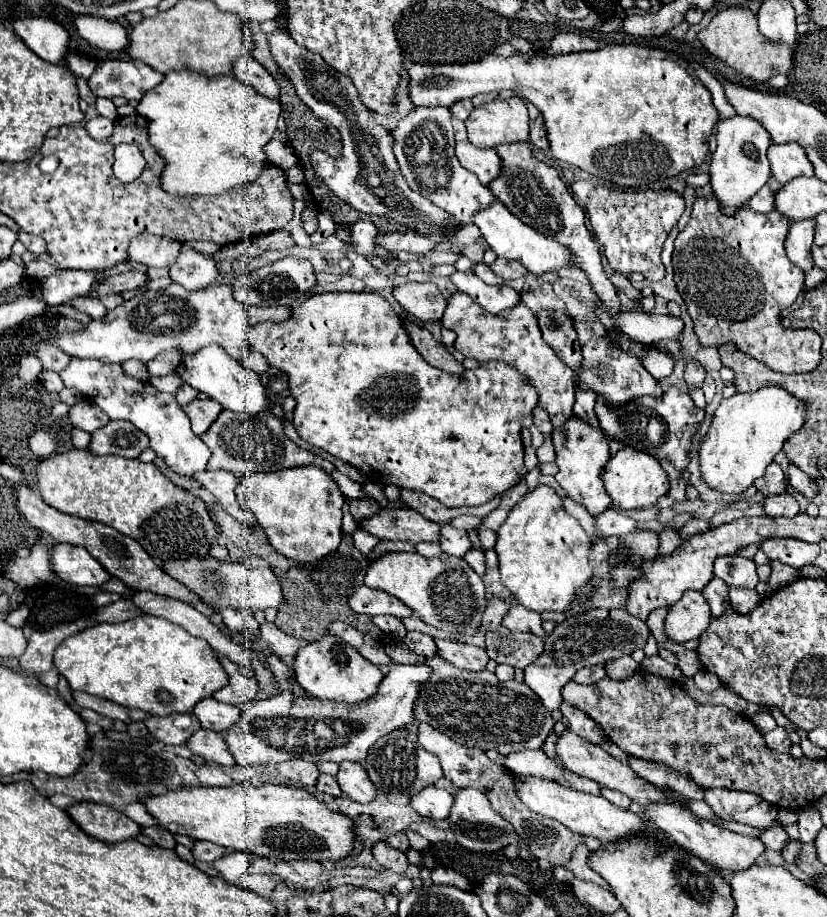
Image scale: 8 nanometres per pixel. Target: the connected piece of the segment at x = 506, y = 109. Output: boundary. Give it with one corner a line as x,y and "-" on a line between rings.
518,96
508,100
496,98
474,108
466,120
466,128
470,142
480,148
496,148
500,144
524,142
530,138
528,110

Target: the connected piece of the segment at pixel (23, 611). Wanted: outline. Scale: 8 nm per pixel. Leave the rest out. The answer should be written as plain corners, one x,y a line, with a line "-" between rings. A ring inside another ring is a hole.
21,605
17,609
10,612
5,621
14,625
17,628
23,628
28,621
28,617
30,616
30,609
26,605

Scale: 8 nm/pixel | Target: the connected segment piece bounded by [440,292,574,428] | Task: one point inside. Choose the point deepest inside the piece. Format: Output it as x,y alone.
513,336

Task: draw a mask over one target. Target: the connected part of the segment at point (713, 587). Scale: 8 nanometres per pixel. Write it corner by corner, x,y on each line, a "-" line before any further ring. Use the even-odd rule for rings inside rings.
712,578
702,594
710,606
712,618
720,618
720,614
724,614
724,610
728,608
728,586
722,580

